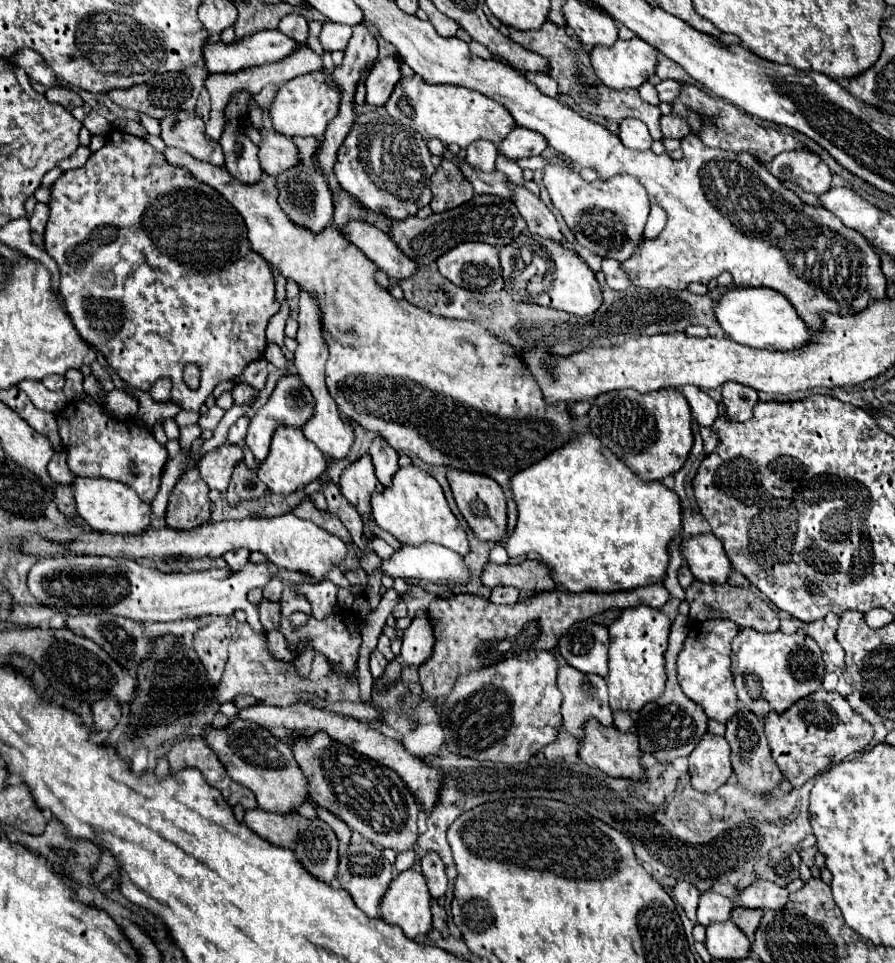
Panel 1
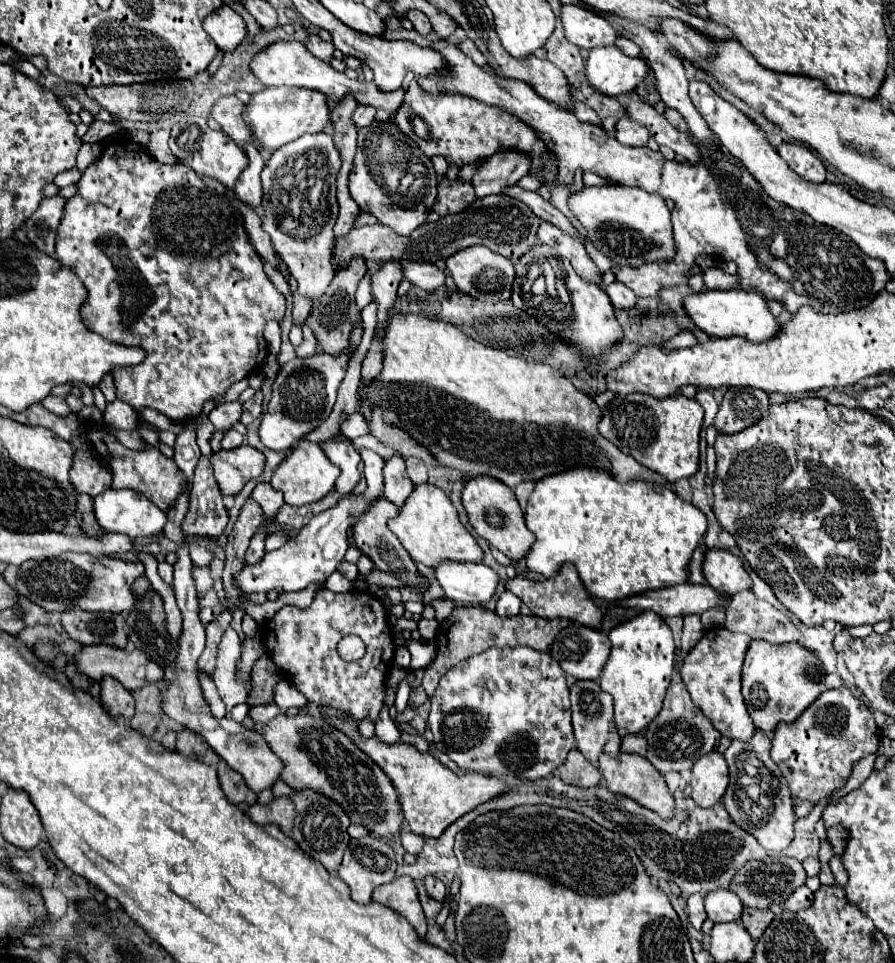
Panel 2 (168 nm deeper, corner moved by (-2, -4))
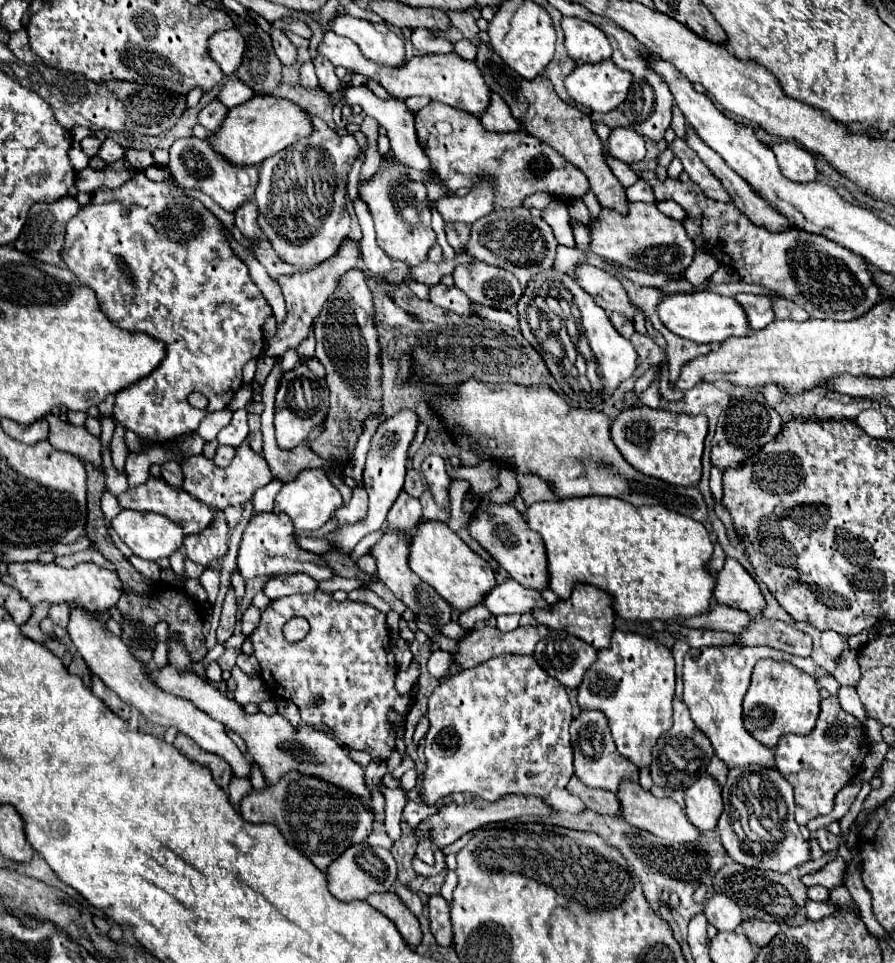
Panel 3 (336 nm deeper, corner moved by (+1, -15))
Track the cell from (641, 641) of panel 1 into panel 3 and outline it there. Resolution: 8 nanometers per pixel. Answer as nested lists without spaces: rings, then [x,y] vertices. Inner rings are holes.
[[[614,631],[610,647],[598,651],[598,661],[584,675],[578,705],[580,709],[600,709],[610,721],[620,755],[636,767],[648,767],[656,739],[672,725],[674,679],[674,657],[668,647],[638,633]]]

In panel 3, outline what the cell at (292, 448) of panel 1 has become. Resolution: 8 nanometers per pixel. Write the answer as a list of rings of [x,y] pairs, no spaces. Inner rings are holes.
[[[304,469],[298,473],[294,481],[282,485],[280,493],[274,499],[274,511],[284,511],[296,529],[318,529],[322,527],[334,513],[336,507],[342,505],[340,491],[330,483],[328,475],[322,469]]]

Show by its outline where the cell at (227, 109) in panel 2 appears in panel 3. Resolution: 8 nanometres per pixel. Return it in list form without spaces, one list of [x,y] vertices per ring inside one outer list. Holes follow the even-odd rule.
[[[214,99],[214,101],[210,101],[200,113],[198,113],[198,123],[202,125],[202,127],[206,127],[210,133],[214,131],[218,131],[220,129],[220,125],[222,125],[222,121],[224,121],[224,117],[228,115],[228,107],[224,107],[218,99]]]

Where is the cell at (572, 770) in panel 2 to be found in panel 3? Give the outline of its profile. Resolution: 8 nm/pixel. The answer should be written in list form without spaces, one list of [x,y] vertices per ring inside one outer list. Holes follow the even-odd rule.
[[[572,777],[566,785],[568,793],[576,795],[578,799],[582,799],[582,803],[602,815],[620,815],[620,803],[618,797],[606,789],[594,789],[594,787],[586,787],[584,783],[580,783],[580,779]]]

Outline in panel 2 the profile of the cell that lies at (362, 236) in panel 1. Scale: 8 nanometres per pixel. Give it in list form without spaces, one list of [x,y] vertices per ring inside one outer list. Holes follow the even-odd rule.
[[[403,262],[403,274],[411,284],[415,284],[415,286],[427,290],[427,292],[445,286],[443,270],[437,268],[431,262],[423,262],[423,264],[419,264],[419,262]]]

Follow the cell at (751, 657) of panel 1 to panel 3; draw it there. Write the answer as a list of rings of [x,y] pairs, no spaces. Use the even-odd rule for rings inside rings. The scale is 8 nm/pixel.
[[[760,659],[754,667],[752,673],[752,681],[748,687],[748,693],[744,695],[744,727],[748,729],[748,733],[758,739],[762,745],[766,747],[776,747],[778,739],[786,733],[794,733],[794,735],[808,735],[812,731],[812,727],[816,725],[820,713],[820,691],[818,685],[814,681],[812,675],[804,673],[802,669],[794,667],[788,661],[776,661],[776,659]]]

